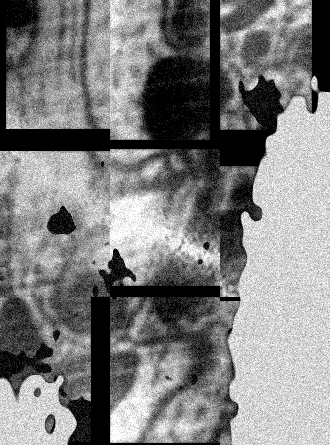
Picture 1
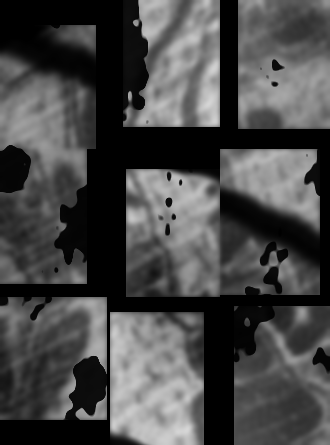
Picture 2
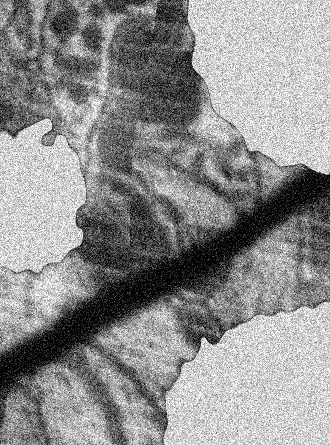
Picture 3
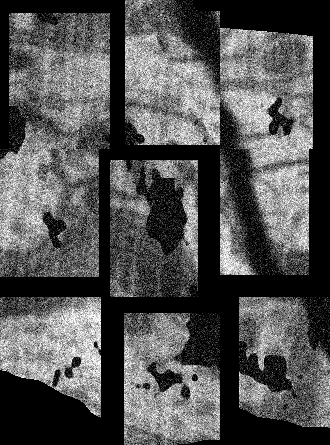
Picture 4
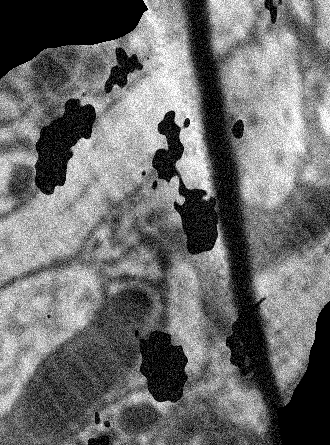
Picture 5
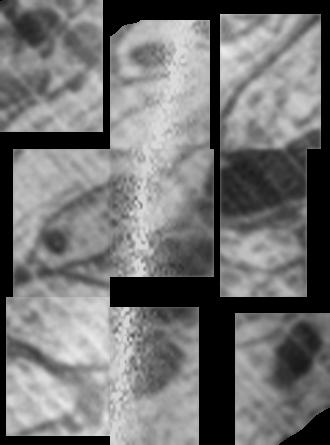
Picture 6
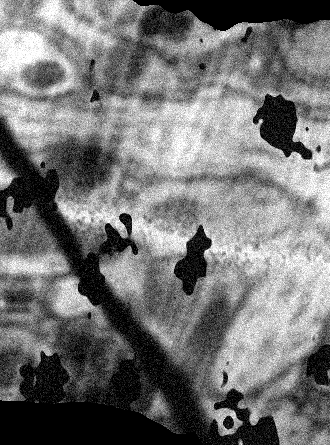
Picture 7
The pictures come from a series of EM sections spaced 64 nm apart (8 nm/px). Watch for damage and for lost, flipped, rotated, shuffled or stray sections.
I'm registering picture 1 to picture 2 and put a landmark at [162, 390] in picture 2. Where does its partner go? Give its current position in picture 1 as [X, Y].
[125, 40]

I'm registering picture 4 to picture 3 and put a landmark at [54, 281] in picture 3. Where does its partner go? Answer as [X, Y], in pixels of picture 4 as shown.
[169, 340]

